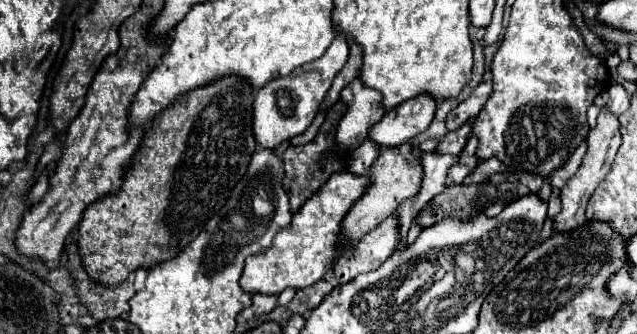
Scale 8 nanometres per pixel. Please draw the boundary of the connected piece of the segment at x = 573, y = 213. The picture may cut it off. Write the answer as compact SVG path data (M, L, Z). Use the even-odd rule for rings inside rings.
M607 109L601 111L599 119L597 119L597 125L595 129L589 131L587 135L587 153L577 169L577 173L565 183L565 187L561 189L559 197L561 197L561 203L563 203L563 209L559 215L553 217L553 231L555 233L571 233L571 231L577 231L581 229L583 225L587 225L587 215L585 215L585 205L591 197L591 193L595 191L595 187L603 181L603 177L607 175L613 159L615 159L615 153L619 151L619 145L621 145L621 133L619 133L619 121L617 117L611 117L611 113L607 113Z

